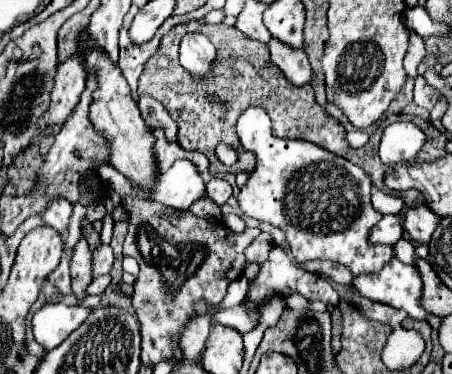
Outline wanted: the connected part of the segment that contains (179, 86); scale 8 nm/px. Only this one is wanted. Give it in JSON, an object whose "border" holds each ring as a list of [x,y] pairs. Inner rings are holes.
{"border":[[[187,22],[181,26],[175,26],[165,38],[161,40],[161,50],[145,64],[145,70],[139,78],[139,96],[153,96],[165,108],[169,110],[171,118],[177,122],[177,142],[183,150],[201,150],[211,158],[211,164],[217,164],[215,146],[219,142],[225,142],[239,150],[239,162],[237,166],[241,170],[251,170],[255,164],[253,152],[243,150],[239,136],[235,132],[237,118],[247,110],[247,106],[259,106],[263,108],[271,122],[273,122],[273,136],[285,138],[285,140],[307,140],[317,144],[319,148],[325,148],[341,158],[347,158],[355,166],[361,166],[365,174],[371,178],[371,184],[379,190],[385,190],[383,176],[385,166],[381,164],[377,156],[377,140],[371,138],[365,148],[351,150],[345,142],[345,130],[343,126],[327,116],[327,112],[315,102],[311,84],[305,86],[293,86],[283,72],[269,62],[269,50],[267,44],[253,42],[247,38],[241,38],[237,30],[225,24],[203,24],[203,22]],[[187,32],[199,32],[207,36],[215,48],[217,48],[217,62],[215,62],[215,76],[209,80],[193,80],[181,66],[179,66],[179,42]]]}

